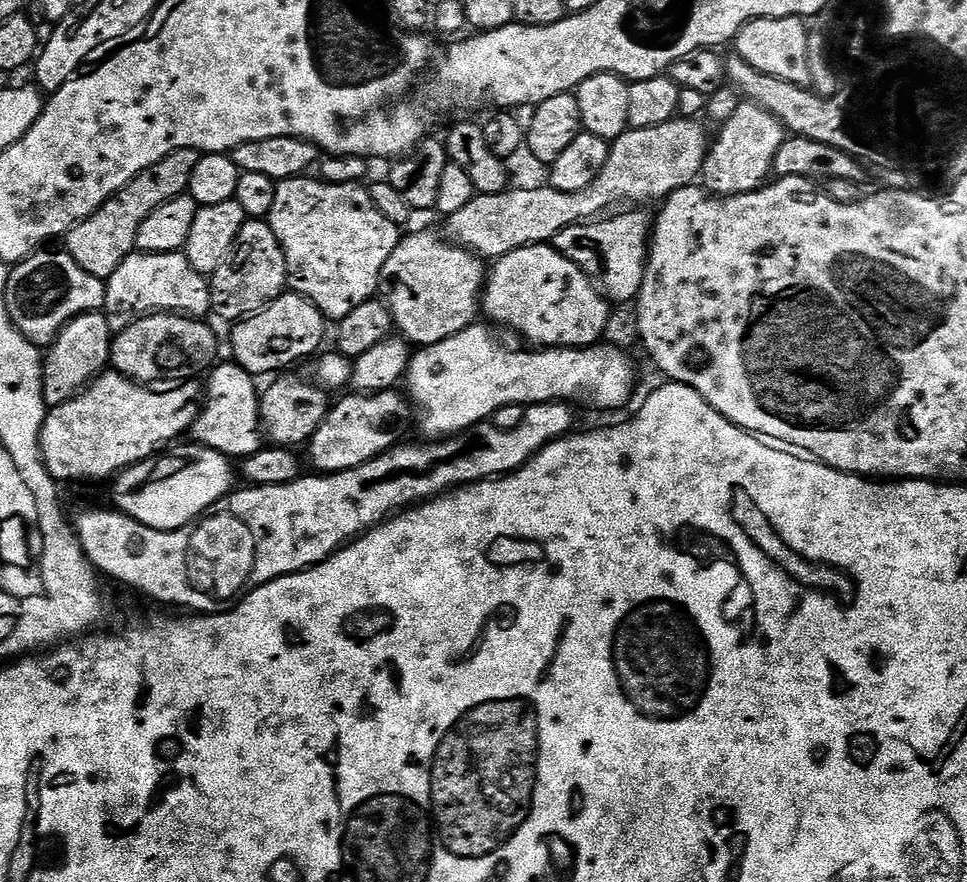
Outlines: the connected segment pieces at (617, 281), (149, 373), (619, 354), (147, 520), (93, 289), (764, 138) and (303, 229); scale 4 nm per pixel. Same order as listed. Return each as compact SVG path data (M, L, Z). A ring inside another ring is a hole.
M624 210L621 216L609 215L591 222L575 224L558 233L552 241L553 248L562 253L574 266L578 266L588 279L602 289L609 301L624 304L635 301L644 281L644 266L648 262L650 237L654 220L644 210ZM612 216L612 217L611 217ZM609 219L609 220L608 220ZM604 287L604 288L603 288Z
M152 313L144 316L140 320L136 320L126 330L115 335L111 352L111 367L129 379L133 379L136 383L145 386L151 385L150 382L156 382L160 378L164 378L167 374L179 374L179 379L192 380L196 375L207 373L217 361L218 340L213 330L205 321L184 317L177 313Z
M483 323L471 324L466 330L442 342L425 344L411 353L406 395L414 409L415 423L420 423L420 432L429 441L459 436L469 428L491 421L492 415L502 410L502 406L531 406L577 400L592 408L620 408L631 398L632 391L636 388L636 368L632 365L631 358L609 342L601 342L590 348L545 348L532 350L536 352L511 352L488 333L489 325Z
M195 442L191 443L190 446L188 452L176 452L173 456L164 454L159 459L144 460L141 464L134 464L131 468L123 469L111 485L111 487L113 486L113 502L111 501L111 503L119 511L125 512L127 516L133 516L134 519L140 520L143 524L152 524L154 520L152 516L184 516L180 518L201 516L206 509L212 508L222 497L233 491L232 472L234 476L234 464L229 457L220 452L215 452L209 448L204 449Z
M37 250L8 273L6 306L14 326L31 344L44 350L76 316L99 313L106 298L105 281L86 274L66 250Z
M741 102L727 122L719 125L718 131L720 133L717 136L715 133L708 156L704 159L703 187L711 195L721 198L756 191L773 175L774 156L786 139L784 125L774 118L774 114L762 110L757 104Z
M319 179L282 180L276 185L274 206L266 217L286 254L291 291L305 296L329 321L341 322L356 307L373 299L380 291L382 266L402 239L401 229L378 210L367 187L355 184L325 184Z

